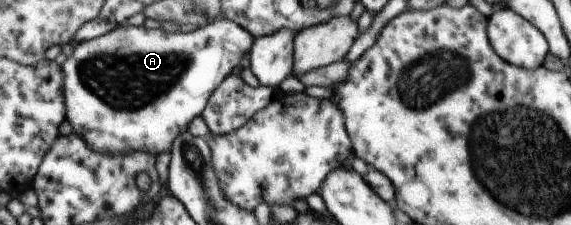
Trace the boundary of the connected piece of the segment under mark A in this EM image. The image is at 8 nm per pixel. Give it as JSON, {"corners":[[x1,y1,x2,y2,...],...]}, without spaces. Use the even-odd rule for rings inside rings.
{"corners":[[220,17,211,24,199,28,183,29,176,33,167,33,162,29,147,29,145,26,135,27,120,26,115,27,113,31,101,35,99,38,94,38,85,42,80,42,74,45,73,53,63,65,61,71,63,72,63,95,65,96,65,103,67,107,67,121,70,123,75,135,83,137,83,141,87,143,87,147,91,147,93,151,101,151,101,153,111,153,111,155,119,155,125,151,147,151,151,155,158,156,163,152,169,152,174,144,174,140,188,130,190,124,199,116,202,115,203,109,206,109,209,97,215,92,215,89,223,83,223,79,233,73,235,67,241,65,243,57,250,54,253,46,254,38,243,30,243,27,237,25,233,21]]}

